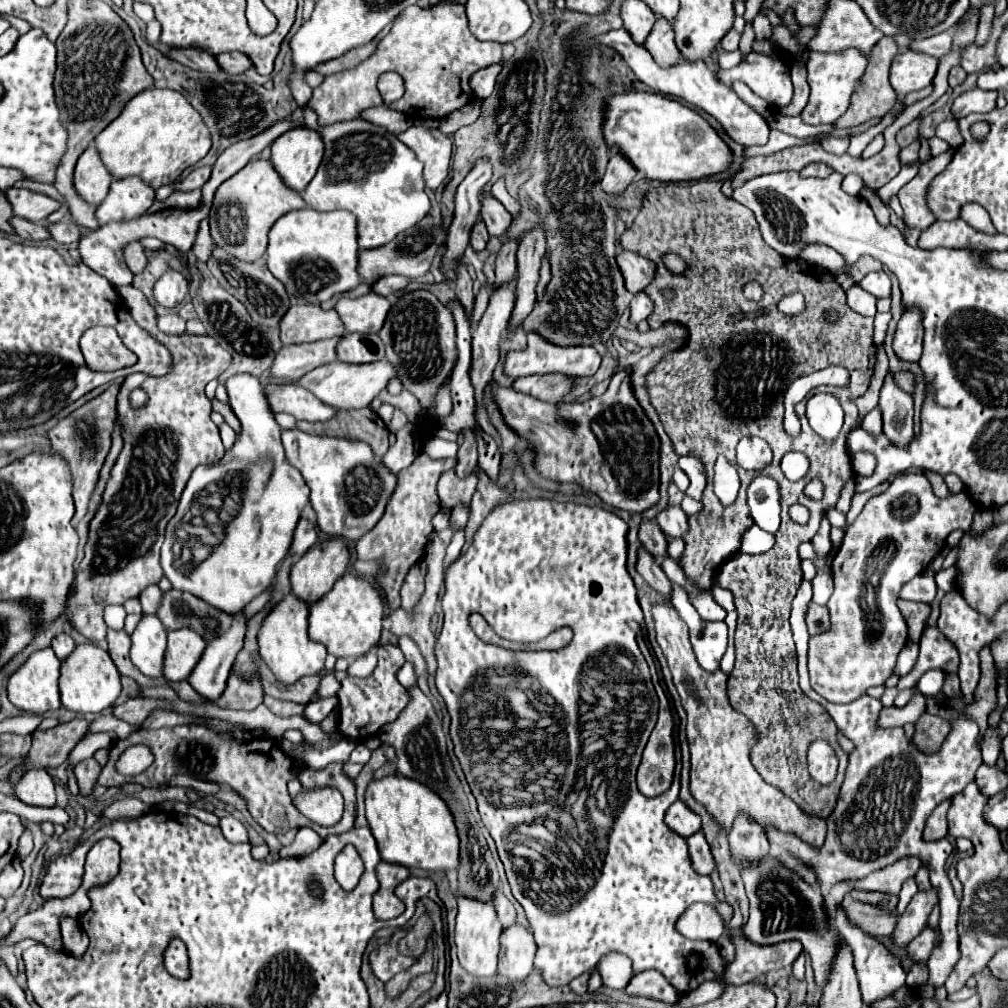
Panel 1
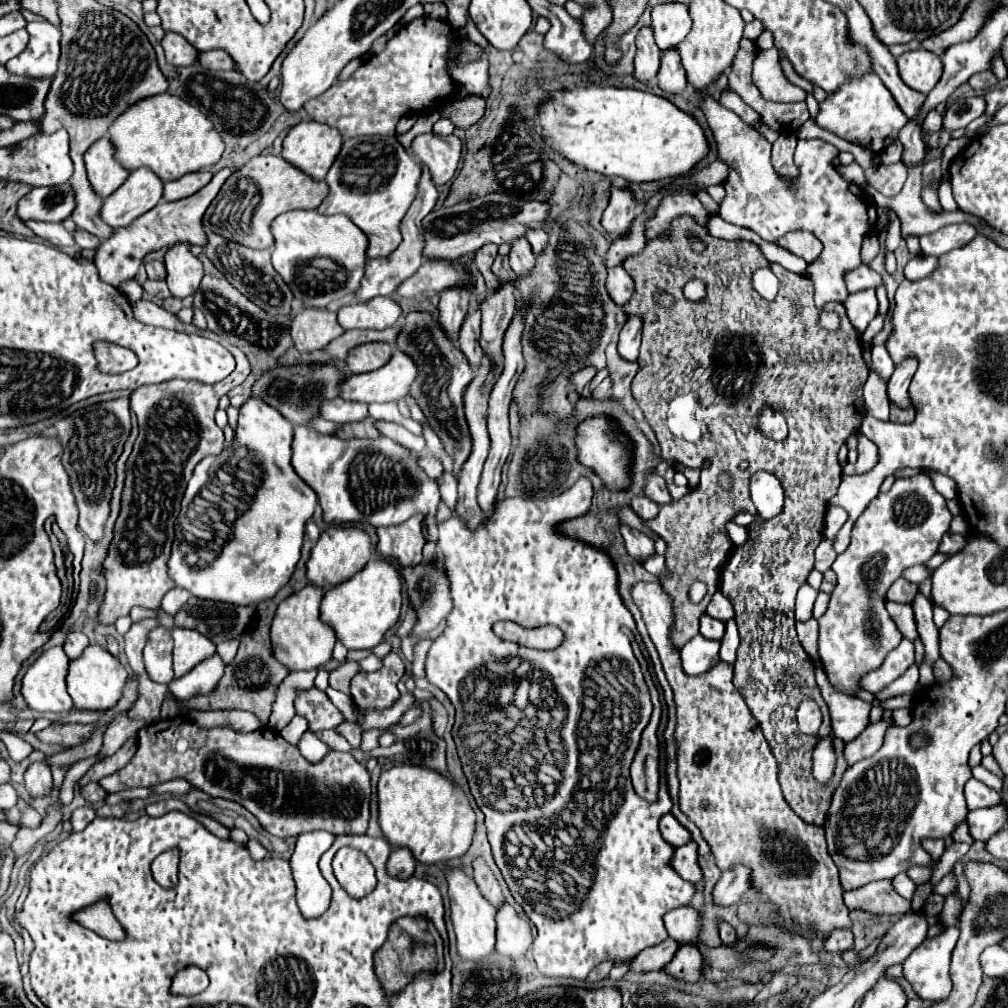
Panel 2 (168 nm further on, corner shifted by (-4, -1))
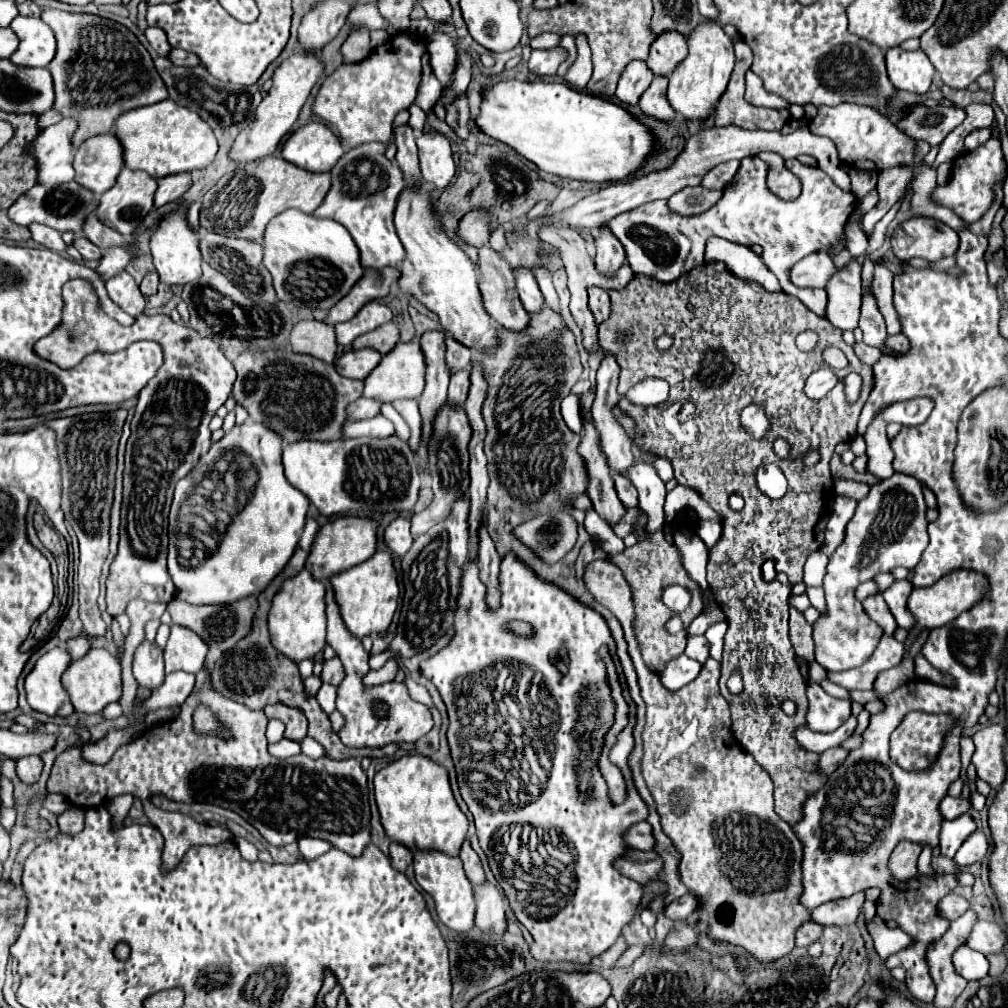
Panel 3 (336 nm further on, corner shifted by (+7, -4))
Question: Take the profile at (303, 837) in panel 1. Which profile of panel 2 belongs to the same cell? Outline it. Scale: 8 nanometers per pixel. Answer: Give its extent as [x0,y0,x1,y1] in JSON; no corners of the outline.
[291,831,333,917]

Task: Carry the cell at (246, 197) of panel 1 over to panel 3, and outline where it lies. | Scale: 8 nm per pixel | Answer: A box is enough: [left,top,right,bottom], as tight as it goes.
[198,156,330,242]

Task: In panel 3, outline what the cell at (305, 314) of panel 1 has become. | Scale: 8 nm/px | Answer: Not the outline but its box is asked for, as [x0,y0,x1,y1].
[290,320,336,364]

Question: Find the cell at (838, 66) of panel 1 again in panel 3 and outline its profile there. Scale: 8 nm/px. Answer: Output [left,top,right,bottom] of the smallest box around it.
[810,102,912,172]

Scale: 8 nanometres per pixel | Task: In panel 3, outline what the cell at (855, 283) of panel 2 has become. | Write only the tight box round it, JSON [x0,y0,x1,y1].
[790,252,838,288]

